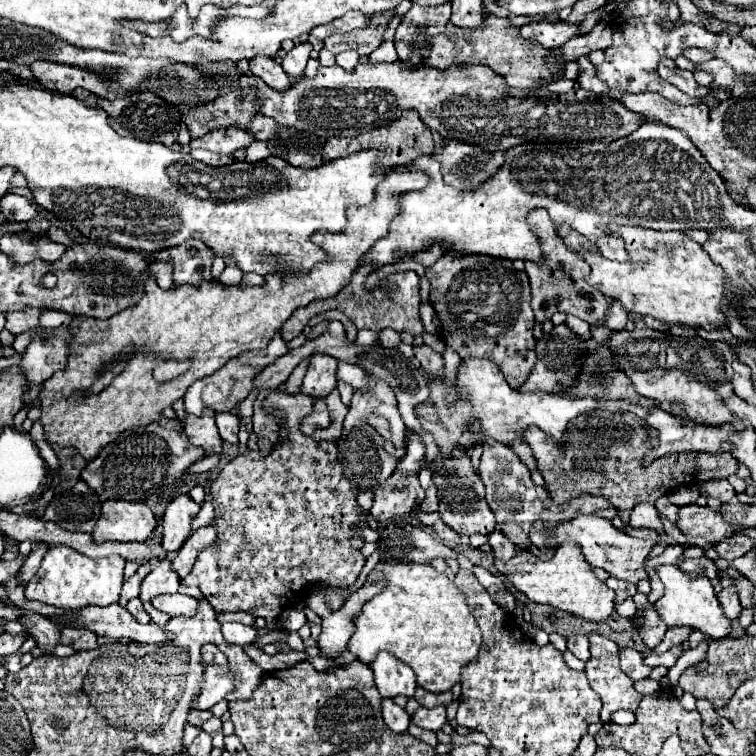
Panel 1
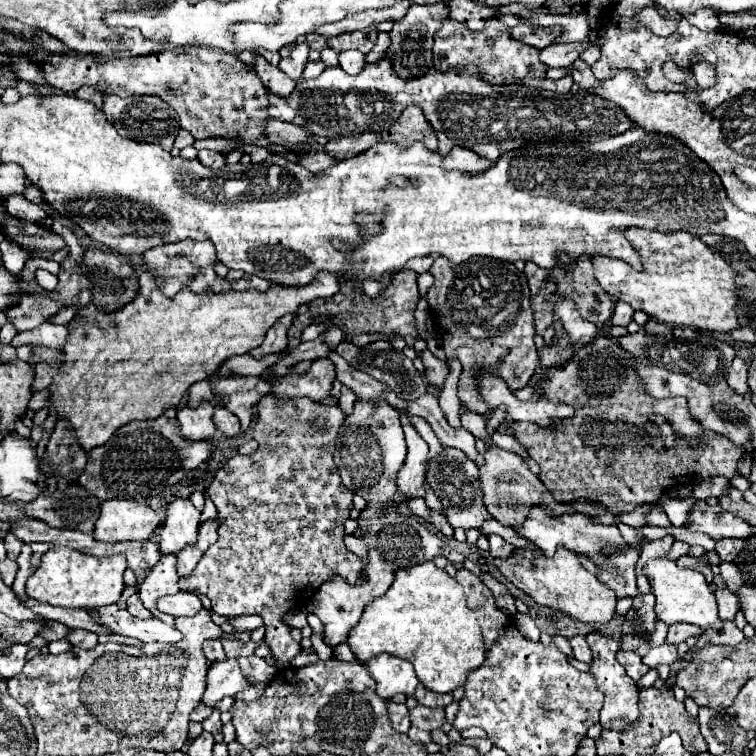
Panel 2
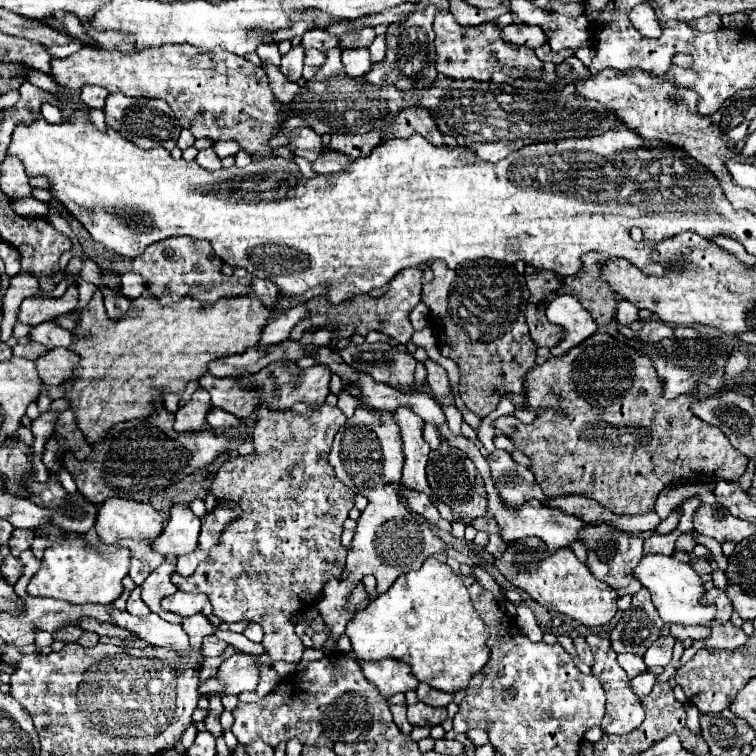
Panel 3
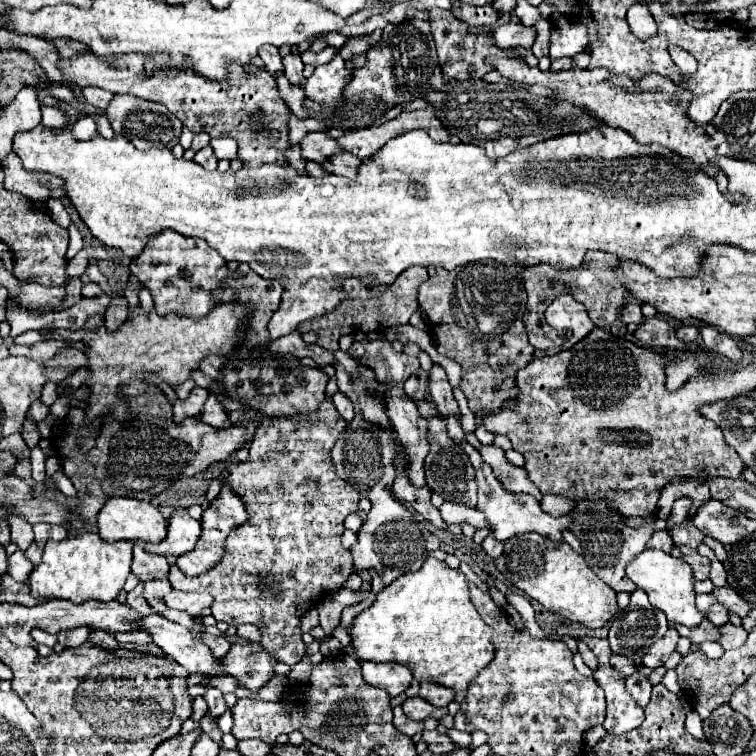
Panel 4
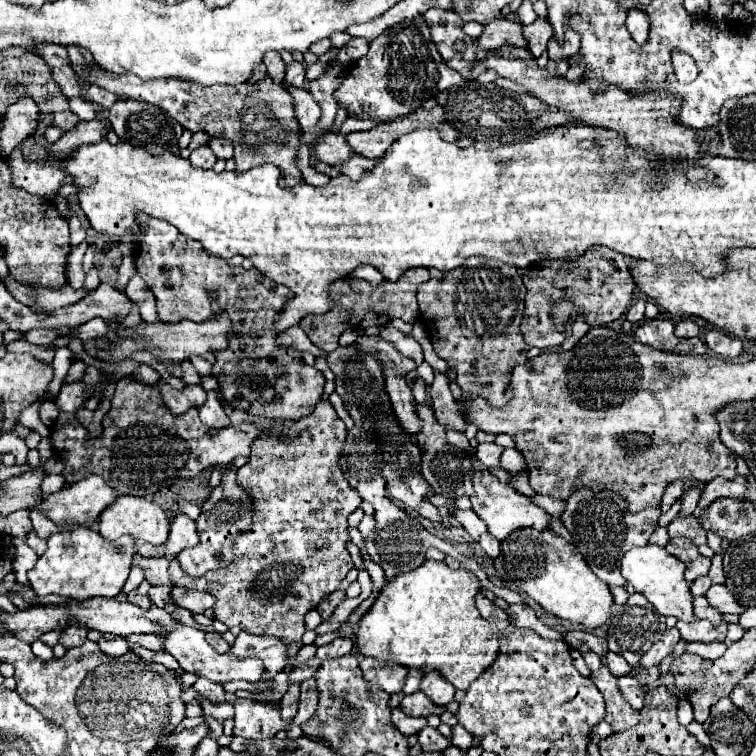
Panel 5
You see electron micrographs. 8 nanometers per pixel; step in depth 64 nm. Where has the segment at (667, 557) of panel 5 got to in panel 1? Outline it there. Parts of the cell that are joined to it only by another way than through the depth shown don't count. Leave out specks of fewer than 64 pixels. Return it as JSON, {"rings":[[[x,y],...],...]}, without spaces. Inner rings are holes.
{"rings":[[[660,566],[658,576],[666,586],[666,594],[656,602],[656,612],[660,618],[672,628],[672,626],[690,626],[694,630],[700,630],[704,636],[720,640],[730,634],[730,620],[724,616],[724,610],[720,608],[720,600],[710,584],[708,578],[700,576],[690,580],[688,574],[684,574],[676,566]]]}

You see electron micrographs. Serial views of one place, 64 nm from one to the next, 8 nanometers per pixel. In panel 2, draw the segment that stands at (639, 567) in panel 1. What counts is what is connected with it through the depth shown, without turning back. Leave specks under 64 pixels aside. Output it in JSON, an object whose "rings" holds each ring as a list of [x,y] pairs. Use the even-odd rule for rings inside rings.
{"rings":[[[534,506],[528,520],[524,522],[522,528],[516,530],[520,536],[528,538],[530,542],[534,542],[546,556],[552,556],[556,552],[556,546],[558,544],[564,544],[568,546],[570,550],[576,550],[576,554],[584,554],[586,558],[590,558],[598,568],[604,568],[604,570],[610,570],[610,572],[616,572],[612,562],[606,558],[608,552],[618,552],[622,548],[628,548],[630,544],[622,538],[620,530],[616,526],[604,526],[604,524],[598,524],[594,522],[590,516],[584,516],[584,514],[566,514],[566,516],[560,516],[560,518],[552,518],[548,516],[542,508]]]}

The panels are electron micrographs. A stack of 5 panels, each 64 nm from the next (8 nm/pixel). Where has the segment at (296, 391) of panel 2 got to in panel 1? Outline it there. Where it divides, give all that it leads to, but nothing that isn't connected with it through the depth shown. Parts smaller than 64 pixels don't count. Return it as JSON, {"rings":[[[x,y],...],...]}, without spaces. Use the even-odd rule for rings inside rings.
{"rings":[[[312,354],[310,366],[304,376],[302,392],[312,398],[326,398],[336,388],[338,360],[328,354]]]}

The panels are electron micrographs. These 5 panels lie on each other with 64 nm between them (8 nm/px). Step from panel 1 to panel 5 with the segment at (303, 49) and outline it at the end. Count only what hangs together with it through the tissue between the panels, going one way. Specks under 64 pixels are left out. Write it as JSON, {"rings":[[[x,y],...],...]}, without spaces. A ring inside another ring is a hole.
{"rings":[[[292,62],[286,66],[286,78],[284,78],[286,84],[292,84],[292,86],[304,86],[304,66],[302,62]]]}

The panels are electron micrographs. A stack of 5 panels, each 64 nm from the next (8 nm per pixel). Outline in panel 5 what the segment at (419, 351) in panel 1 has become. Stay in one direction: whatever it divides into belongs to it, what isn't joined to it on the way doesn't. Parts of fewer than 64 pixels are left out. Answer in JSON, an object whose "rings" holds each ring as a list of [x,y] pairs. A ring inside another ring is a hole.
{"rings":[[[434,372],[434,382],[430,386],[430,396],[432,396],[432,410],[436,420],[442,426],[454,426],[456,430],[464,430],[464,416],[456,404],[456,400],[450,394],[448,388],[448,378],[442,372]]]}

